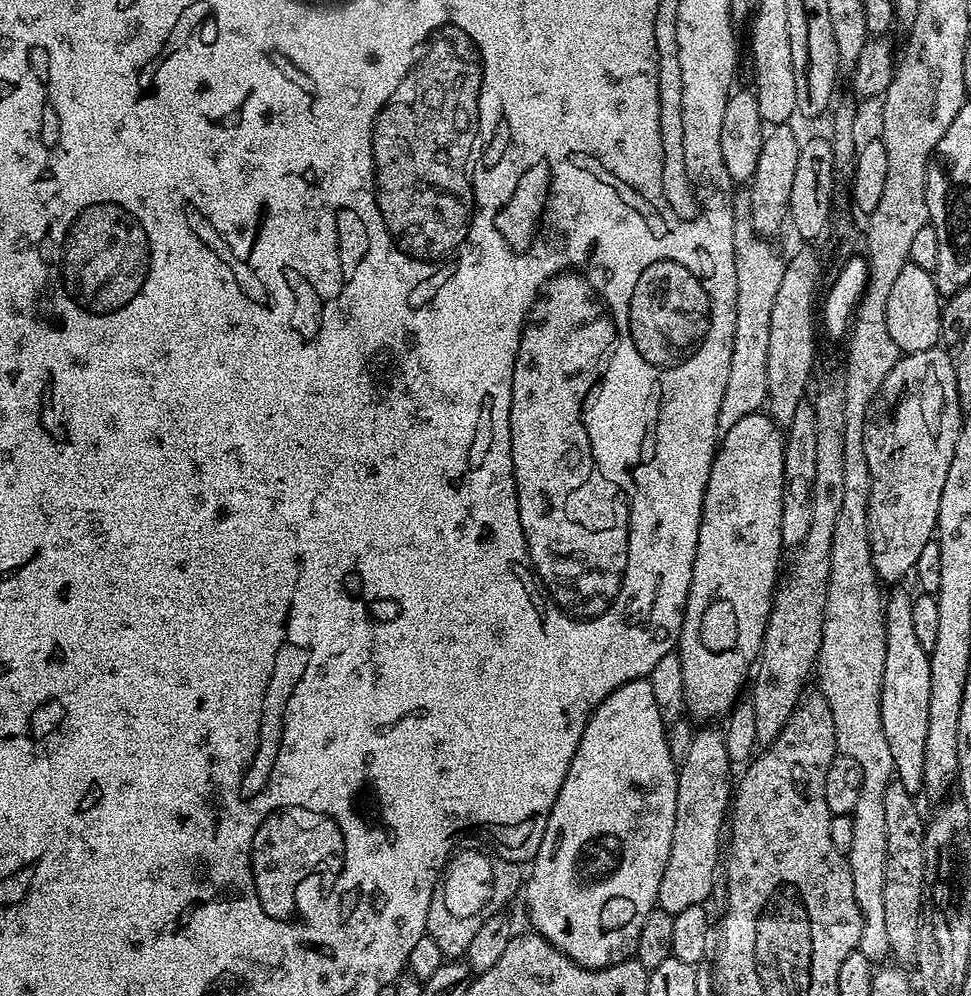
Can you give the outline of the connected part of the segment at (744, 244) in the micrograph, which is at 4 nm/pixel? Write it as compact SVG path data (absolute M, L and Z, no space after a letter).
M746 188L735 191L735 199L742 213L742 227L736 232L734 262L736 263L736 317L734 318L734 350L730 358L730 378L726 378L726 394L722 394L724 424L734 426L738 418L761 411L765 407L766 390L766 346L768 345L768 323L770 306L778 294L778 282L782 282L785 257L772 249L771 239L753 232L751 221L751 199Z

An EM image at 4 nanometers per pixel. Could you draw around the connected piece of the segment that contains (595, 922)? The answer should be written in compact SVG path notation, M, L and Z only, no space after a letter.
M648 678L626 682L622 686L618 686L618 690L610 693L593 710L592 717L586 722L582 742L578 742L578 750L570 762L570 770L566 770L566 778L558 790L554 810L550 810L548 815L542 842L538 846L538 854L530 864L532 873L529 876L527 873L526 887L522 892L522 900L524 896L525 902L528 903L528 916L532 919L531 927L541 936L545 936L558 951L566 954L583 968L609 968L623 960L633 959L638 946L638 934L642 934L642 922L646 922L646 914L650 914L650 910L657 907L658 882L662 882L662 870L666 870L666 858L670 858L670 842L674 838L674 814L676 813L674 802L678 798L676 789L678 766L670 756L666 716L654 700L652 684L653 681Z

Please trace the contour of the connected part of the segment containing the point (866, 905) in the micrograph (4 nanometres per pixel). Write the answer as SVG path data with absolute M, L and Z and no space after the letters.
M856 418L849 419L847 430L847 460L845 462L845 493L839 524L834 526L832 565L830 566L828 597L826 598L824 629L820 655L814 676L820 679L818 690L834 714L836 750L841 756L854 758L862 766L862 794L851 817L854 838L846 853L850 874L854 878L854 898L864 919L858 951L873 962L889 955L886 942L886 918L882 890L886 886L886 814L882 798L886 786L894 779L890 746L882 734L880 691L886 666L886 634L884 633L884 600L880 596L881 581L872 561L868 541L868 499L872 489L870 470L864 462L864 426Z

